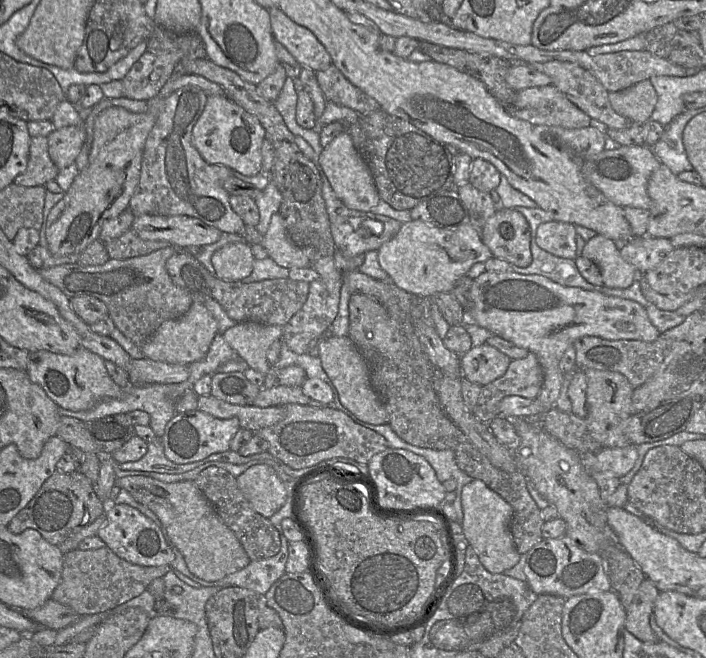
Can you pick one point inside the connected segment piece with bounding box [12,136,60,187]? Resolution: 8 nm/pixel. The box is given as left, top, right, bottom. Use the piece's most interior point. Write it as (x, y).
(40, 169)

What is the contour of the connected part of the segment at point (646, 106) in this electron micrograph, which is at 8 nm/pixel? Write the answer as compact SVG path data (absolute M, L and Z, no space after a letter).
M649 79L621 91L609 92L608 97L615 112L629 119L632 124L641 125L650 120L658 101Z

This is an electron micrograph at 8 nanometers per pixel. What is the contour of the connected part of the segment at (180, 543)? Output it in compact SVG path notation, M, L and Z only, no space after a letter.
M128 476L116 478L116 484L120 488L126 489L137 502L146 506L159 518L160 529L166 543L172 551L181 553L186 566L195 576L205 581L218 581L249 564L250 559L243 546L233 531L221 520L201 490L195 485L194 480L166 483L153 477Z

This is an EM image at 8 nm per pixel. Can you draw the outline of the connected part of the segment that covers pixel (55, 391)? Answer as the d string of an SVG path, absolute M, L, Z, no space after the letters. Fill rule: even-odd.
M83 346L71 355L47 350L29 352L26 371L30 380L42 387L54 403L74 412L90 410L106 399L118 399L124 394L109 376L104 359Z

